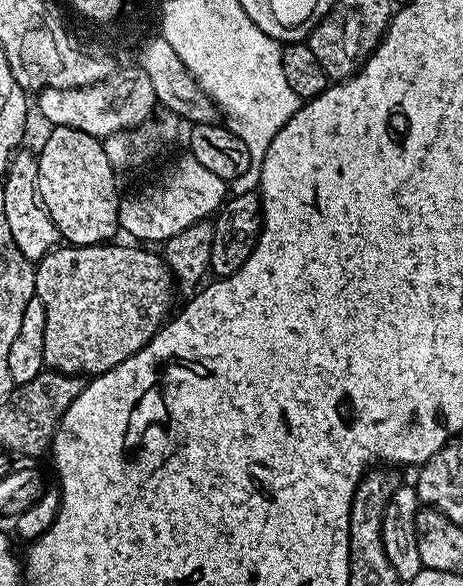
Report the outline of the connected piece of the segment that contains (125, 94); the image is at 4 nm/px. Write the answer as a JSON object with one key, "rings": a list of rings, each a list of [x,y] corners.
{"rings":[[[132,65],[117,69],[108,79],[89,87],[74,89],[54,89],[46,87],[39,92],[40,115],[52,127],[69,127],[82,133],[90,133],[98,140],[105,140],[119,131],[128,131],[131,127],[142,125],[153,118],[157,110],[156,90],[150,77],[139,66]]]}

